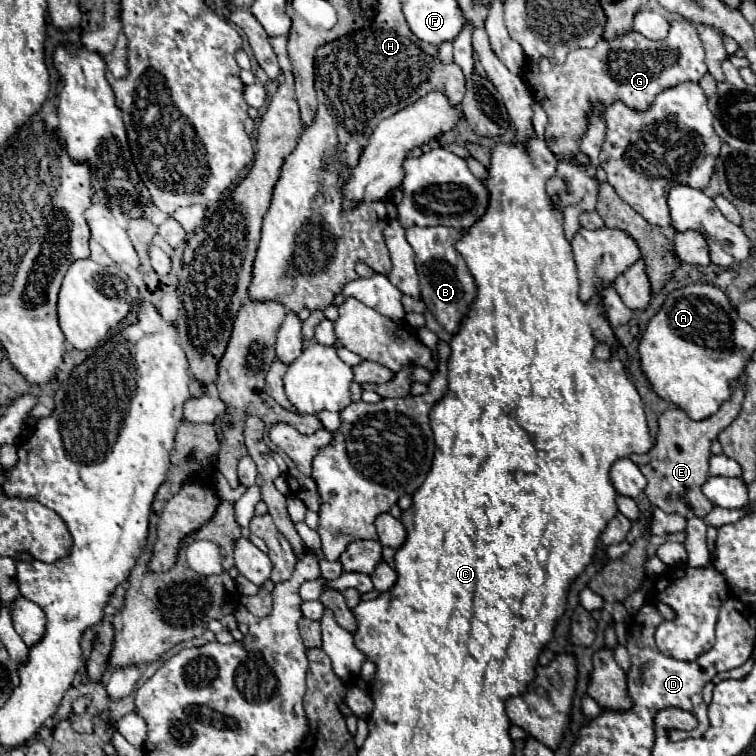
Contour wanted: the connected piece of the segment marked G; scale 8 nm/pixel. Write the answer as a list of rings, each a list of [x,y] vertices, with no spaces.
[[[681,18],[681,20],[671,22],[669,36],[665,40],[659,40],[659,42],[649,40],[649,38],[645,38],[645,36],[641,36],[637,32],[629,32],[627,36],[615,38],[611,42],[599,40],[595,48],[573,50],[573,52],[567,54],[565,64],[553,66],[547,58],[541,58],[539,64],[527,62],[525,68],[523,68],[523,80],[533,88],[533,98],[543,104],[543,108],[545,108],[545,112],[549,116],[547,134],[545,134],[547,148],[553,154],[563,154],[563,156],[567,154],[567,156],[575,156],[581,162],[589,162],[585,156],[579,154],[577,140],[583,136],[583,132],[587,128],[585,114],[587,114],[587,110],[591,106],[595,106],[597,102],[601,102],[603,108],[599,112],[603,114],[605,108],[619,98],[619,100],[623,100],[631,108],[645,110],[663,88],[675,86],[675,84],[681,84],[681,82],[687,82],[687,80],[699,82],[703,78],[703,74],[707,72],[707,66],[705,66],[703,58],[705,58],[705,50],[703,50],[703,42],[699,38],[699,32],[697,32],[697,24],[691,22],[691,20]]]

